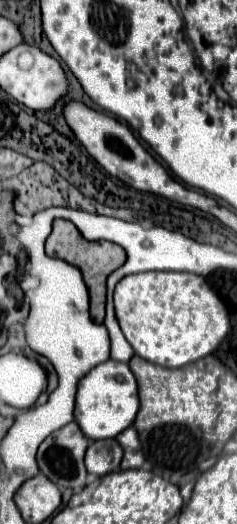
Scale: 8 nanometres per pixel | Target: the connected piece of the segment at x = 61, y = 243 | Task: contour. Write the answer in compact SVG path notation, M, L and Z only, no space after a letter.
M55 220L53 222L53 232L51 232L51 236L47 238L47 244L45 244L45 252L47 252L47 256L65 260L65 262L77 266L83 272L83 280L87 284L89 300L91 300L91 308L89 308L91 318L93 318L93 322L101 324L103 318L105 318L105 292L107 292L105 280L113 270L117 270L125 262L125 250L121 246L113 244L113 242L89 242L81 236L81 232L71 222Z

